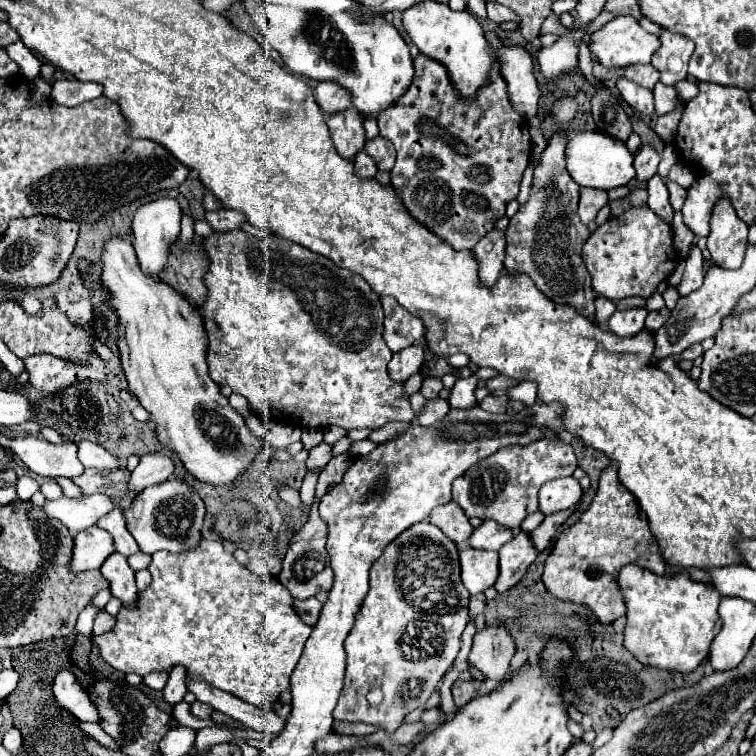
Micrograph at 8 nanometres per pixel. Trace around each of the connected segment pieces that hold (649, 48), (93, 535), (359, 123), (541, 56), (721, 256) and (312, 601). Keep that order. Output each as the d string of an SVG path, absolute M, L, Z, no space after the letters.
M621 15L595 31L589 47L601 65L627 67L635 63L649 63L659 45L659 37L647 33L635 17Z
M93 525L75 535L71 571L81 573L87 569L99 569L101 563L105 563L105 559L113 553L115 553L115 543L111 533Z
M339 111L337 115L329 115L327 127L331 131L333 145L339 155L345 159L353 159L357 151L363 149L365 145L365 129L363 129L363 119L353 111Z
M573 31L571 35L561 35L551 47L541 47L535 61L547 81L555 81L563 73L569 73L577 63L577 41L583 31Z
M721 197L713 207L711 233L707 239L707 249L715 265L737 269L743 263L747 249L747 223L737 217L733 203L725 197Z
M309 597L309 599L305 599L305 601L295 601L293 605L295 605L297 613L301 615L301 619L303 619L307 625L311 625L311 627L317 623L319 613L321 613L321 607L323 607L323 603L321 603L319 599L315 599L315 597Z

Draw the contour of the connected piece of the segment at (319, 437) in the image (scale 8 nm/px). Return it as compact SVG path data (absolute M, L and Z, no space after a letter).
M303 429L303 437L301 437L305 449L313 449L315 445L319 445L323 441L323 431L321 429Z

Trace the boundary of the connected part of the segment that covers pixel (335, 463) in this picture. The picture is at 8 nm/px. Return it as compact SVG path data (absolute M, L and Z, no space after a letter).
M341 453L341 455L333 457L327 463L327 467L321 471L321 475L319 475L315 497L323 497L323 493L327 493L327 489L333 485L333 481L339 481L341 475L345 475L345 471L351 465L351 461L353 461L351 453Z

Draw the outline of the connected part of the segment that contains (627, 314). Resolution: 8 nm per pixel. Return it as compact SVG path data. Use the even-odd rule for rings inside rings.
M631 307L623 311L615 311L609 317L609 329L619 337L631 337L637 335L645 327L647 309L645 307Z

